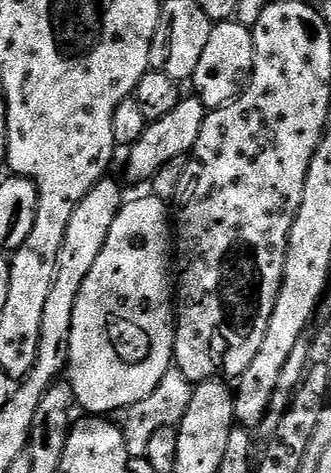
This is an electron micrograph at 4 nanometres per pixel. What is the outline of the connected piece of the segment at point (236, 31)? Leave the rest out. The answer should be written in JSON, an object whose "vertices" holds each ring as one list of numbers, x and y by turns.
{"vertices":[[237,19,214,24,212,34,204,46,204,55,196,66,192,77,193,91,207,110,223,108,230,104,246,87,254,71,254,33,249,27,239,24]]}

